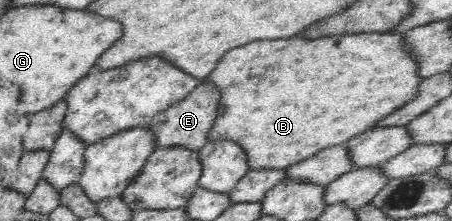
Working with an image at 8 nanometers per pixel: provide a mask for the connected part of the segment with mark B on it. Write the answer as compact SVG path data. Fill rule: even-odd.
M388 31L383 33L348 33L348 36L328 36L328 38L320 38L320 40L304 40L304 38L294 36L294 38L288 38L288 40L260 40L260 42L246 44L242 48L236 48L232 52L228 52L228 56L224 56L224 60L220 60L216 70L204 80L214 83L222 92L220 94L222 104L220 104L218 112L228 112L228 114L216 116L216 120L214 120L214 124L212 124L210 132L208 132L208 141L230 139L239 144L248 157L249 169L286 169L290 164L306 160L308 156L314 156L316 152L320 152L324 148L343 146L348 140L371 129L378 120L382 120L384 116L396 112L400 106L404 106L408 100L412 100L418 94L418 86L420 86L420 82L423 79L416 70L418 70L418 61L414 61L414 57L404 47L403 33L388 33Z

